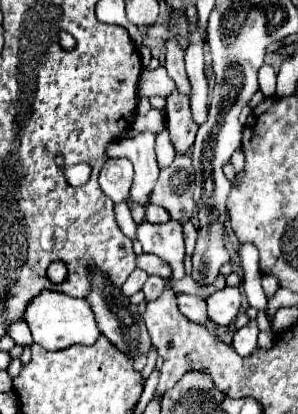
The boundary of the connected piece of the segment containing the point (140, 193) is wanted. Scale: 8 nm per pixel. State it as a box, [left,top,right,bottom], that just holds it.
[105,131,159,205]

